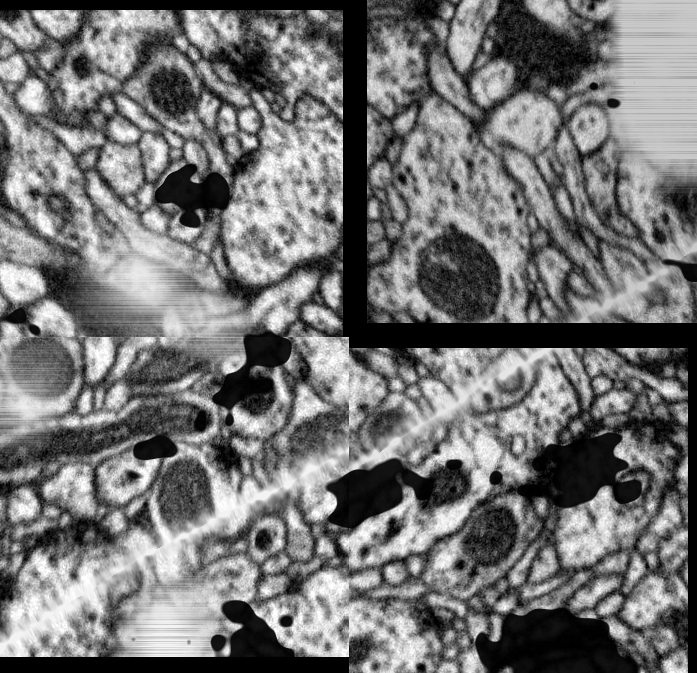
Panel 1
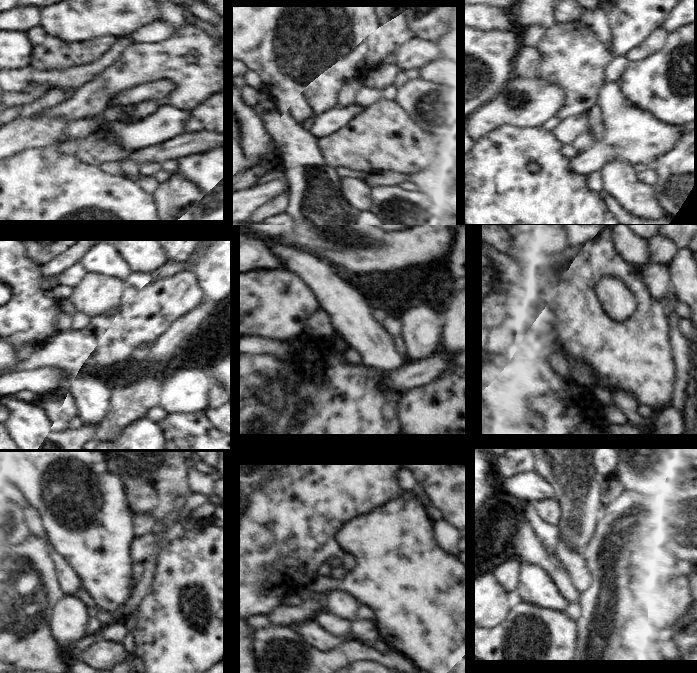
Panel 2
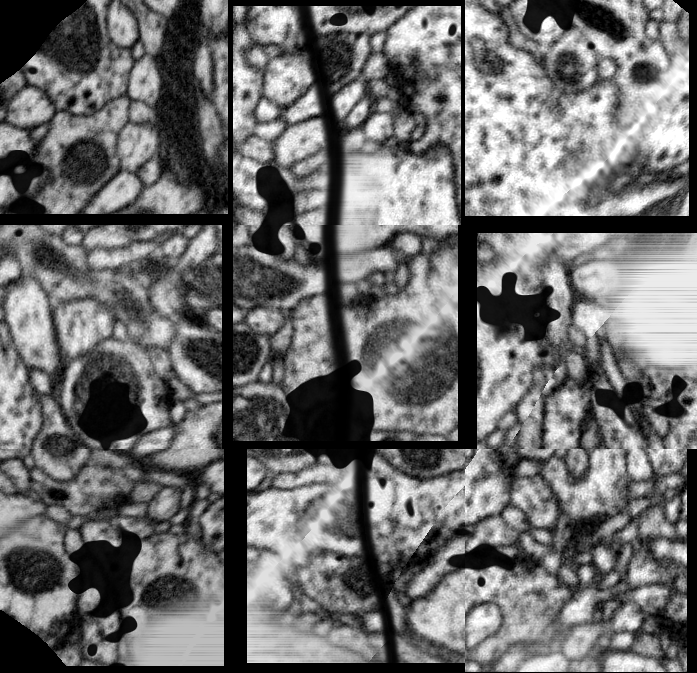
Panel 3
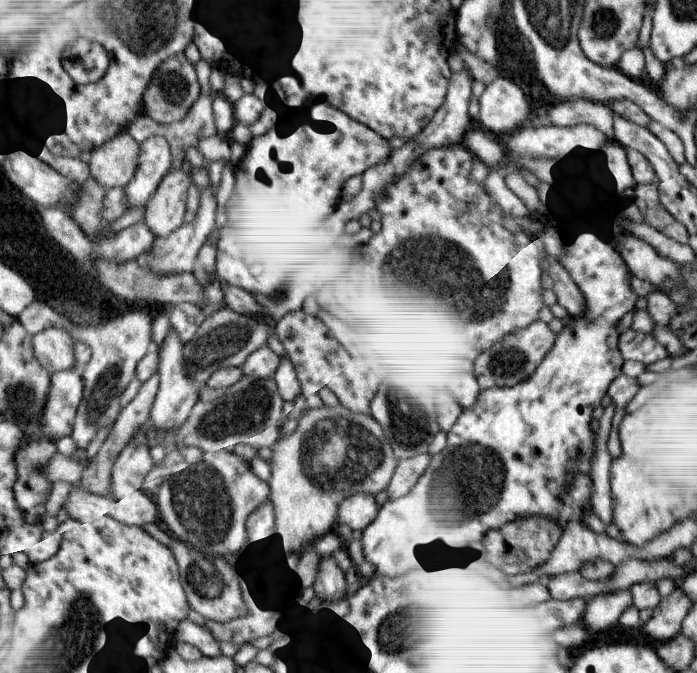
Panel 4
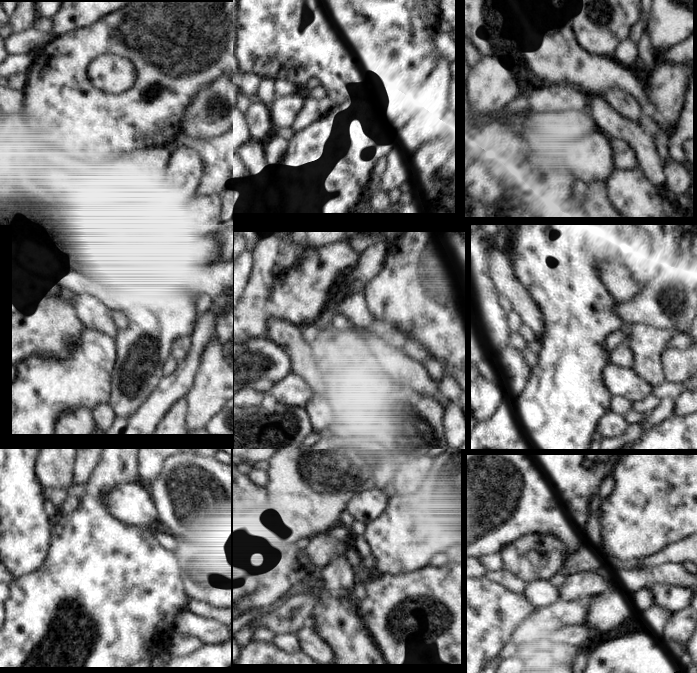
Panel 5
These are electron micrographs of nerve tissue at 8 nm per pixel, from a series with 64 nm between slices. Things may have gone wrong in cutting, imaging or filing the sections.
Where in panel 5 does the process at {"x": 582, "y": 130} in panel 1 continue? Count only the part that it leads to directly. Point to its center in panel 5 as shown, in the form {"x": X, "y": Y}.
{"x": 590, "y": 157}

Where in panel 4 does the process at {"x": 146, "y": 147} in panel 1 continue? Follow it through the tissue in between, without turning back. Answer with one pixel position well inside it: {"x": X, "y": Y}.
{"x": 155, "y": 157}

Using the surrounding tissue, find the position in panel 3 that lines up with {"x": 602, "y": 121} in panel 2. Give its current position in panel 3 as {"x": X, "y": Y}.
{"x": 12, "y": 493}

